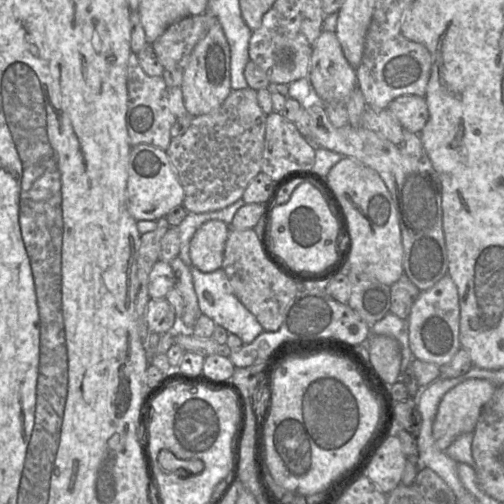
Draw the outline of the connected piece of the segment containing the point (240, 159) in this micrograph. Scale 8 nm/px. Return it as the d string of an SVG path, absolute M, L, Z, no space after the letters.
M250 87L232 90L220 107L209 114L193 117L186 132L171 139L166 153L184 190L183 206L188 213L218 211L242 198L251 180L261 172L266 117L258 104L257 91Z

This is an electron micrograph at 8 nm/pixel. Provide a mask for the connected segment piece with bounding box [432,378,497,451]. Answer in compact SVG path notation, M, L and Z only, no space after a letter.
M467 379L444 394L438 405L432 427L433 438L438 449L445 451L461 434L474 432L481 412L494 395L496 388L484 379Z

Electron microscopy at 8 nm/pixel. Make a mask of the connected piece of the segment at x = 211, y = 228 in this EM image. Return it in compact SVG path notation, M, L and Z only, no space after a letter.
M210 220L195 232L189 248L192 266L204 273L222 267L229 227L222 221Z

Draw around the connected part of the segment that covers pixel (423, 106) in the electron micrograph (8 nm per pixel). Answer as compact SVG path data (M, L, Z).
M399 96L389 103L387 109L402 128L411 133L419 134L428 120L427 104L421 96Z

